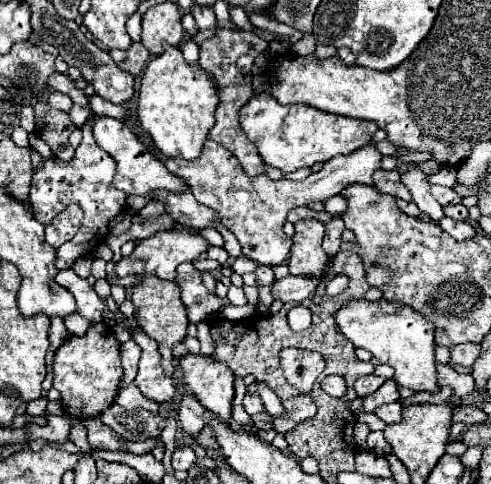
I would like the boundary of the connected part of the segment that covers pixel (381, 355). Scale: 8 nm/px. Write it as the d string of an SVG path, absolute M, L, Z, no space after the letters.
M352 300L336 312L336 322L342 334L356 346L368 350L378 362L388 364L396 370L394 382L398 386L410 388L412 392L428 390L438 392L440 386L436 382L436 360L434 360L434 326L418 312L408 306L396 302L368 302L368 300Z

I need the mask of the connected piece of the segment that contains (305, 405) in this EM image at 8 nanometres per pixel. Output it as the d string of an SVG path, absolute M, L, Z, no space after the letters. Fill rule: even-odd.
M300 394L300 396L294 396L294 398L282 400L282 406L286 410L286 414L282 418L274 418L274 422L272 422L276 432L288 432L298 422L310 420L316 414L316 406L312 404L312 398L308 394Z

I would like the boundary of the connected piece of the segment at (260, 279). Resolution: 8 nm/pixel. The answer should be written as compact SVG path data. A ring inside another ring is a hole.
M258 266L256 268L256 286L270 286L274 282L274 272L270 266Z

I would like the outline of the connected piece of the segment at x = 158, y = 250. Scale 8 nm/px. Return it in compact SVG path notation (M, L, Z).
M166 230L166 232L158 232L146 240L140 240L134 248L134 252L130 256L124 256L114 272L124 278L128 274L140 274L140 276L158 276L162 280L174 280L176 278L176 268L182 262L192 262L198 254L206 252L208 242L200 236L200 234L190 234L186 230Z

